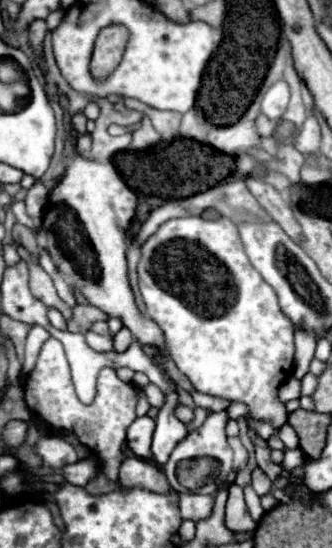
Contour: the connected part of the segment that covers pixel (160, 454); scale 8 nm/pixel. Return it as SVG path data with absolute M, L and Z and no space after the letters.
M171 391L165 397L165 405L159 409L157 415L157 425L155 425L155 433L153 433L153 443L151 443L151 461L157 465L165 465L167 457L173 453L175 445L179 441L183 441L183 437L189 433L185 423L181 423L175 415L173 415L173 407L177 405L177 393Z

